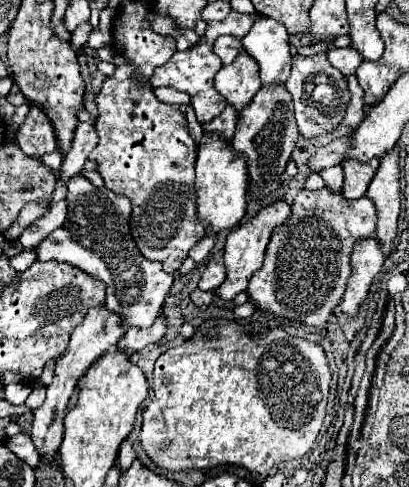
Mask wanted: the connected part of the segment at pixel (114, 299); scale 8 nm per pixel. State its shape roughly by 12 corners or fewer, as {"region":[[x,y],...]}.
{"region":[[69,181],[65,223],[35,249],[107,285],[125,327],[149,327],[173,275],[141,257],[129,197]]}

